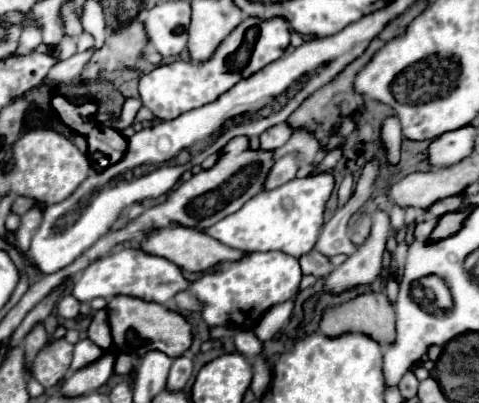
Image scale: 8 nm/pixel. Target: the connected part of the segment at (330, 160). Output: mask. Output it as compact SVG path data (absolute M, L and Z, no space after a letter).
M337 146L337 148L333 148L327 156L325 156L325 160L319 164L319 168L317 170L313 170L313 174L317 174L317 172L323 172L323 170L331 170L339 160L343 158L343 148L341 146Z

